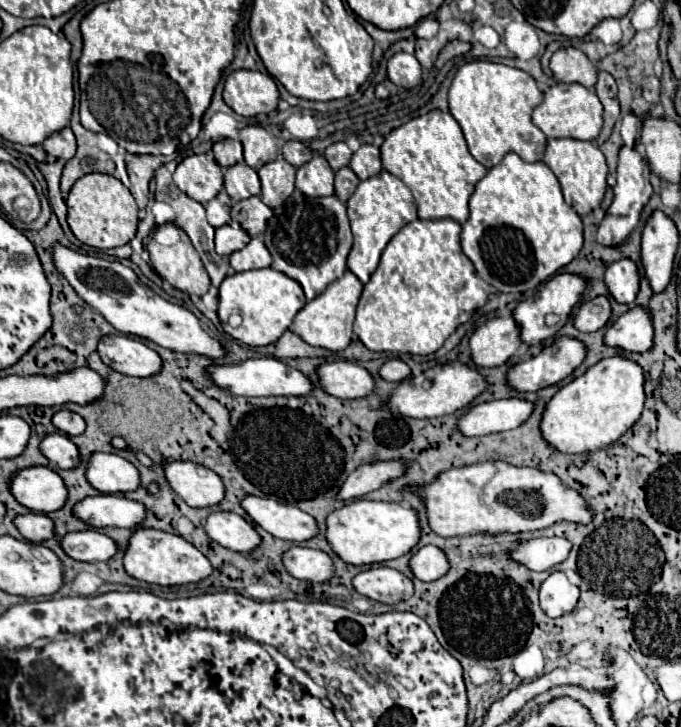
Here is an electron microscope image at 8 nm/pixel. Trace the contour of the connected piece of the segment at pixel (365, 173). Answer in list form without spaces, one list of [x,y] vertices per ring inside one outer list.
[[[362,144],[352,160],[350,160],[350,168],[354,170],[354,174],[360,178],[360,180],[366,180],[370,176],[376,176],[380,170],[382,170],[382,164],[380,164],[380,150],[372,144]]]

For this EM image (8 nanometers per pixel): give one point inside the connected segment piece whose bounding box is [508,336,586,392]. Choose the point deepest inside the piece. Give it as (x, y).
(555, 362)

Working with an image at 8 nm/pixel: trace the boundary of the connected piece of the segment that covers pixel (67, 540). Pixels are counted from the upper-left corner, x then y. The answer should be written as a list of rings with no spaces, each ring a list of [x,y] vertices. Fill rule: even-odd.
[[[98,530],[66,534],[62,538],[62,548],[68,556],[80,562],[106,562],[118,550],[116,542]]]

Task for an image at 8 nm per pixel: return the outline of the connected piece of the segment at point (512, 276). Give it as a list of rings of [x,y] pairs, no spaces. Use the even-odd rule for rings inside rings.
[[[510,152],[504,160],[490,168],[476,184],[470,196],[470,218],[462,226],[462,250],[476,266],[478,276],[492,284],[498,292],[524,294],[538,288],[544,280],[554,276],[562,266],[572,262],[582,248],[582,220],[564,202],[560,182],[544,162],[528,164],[518,154]]]

